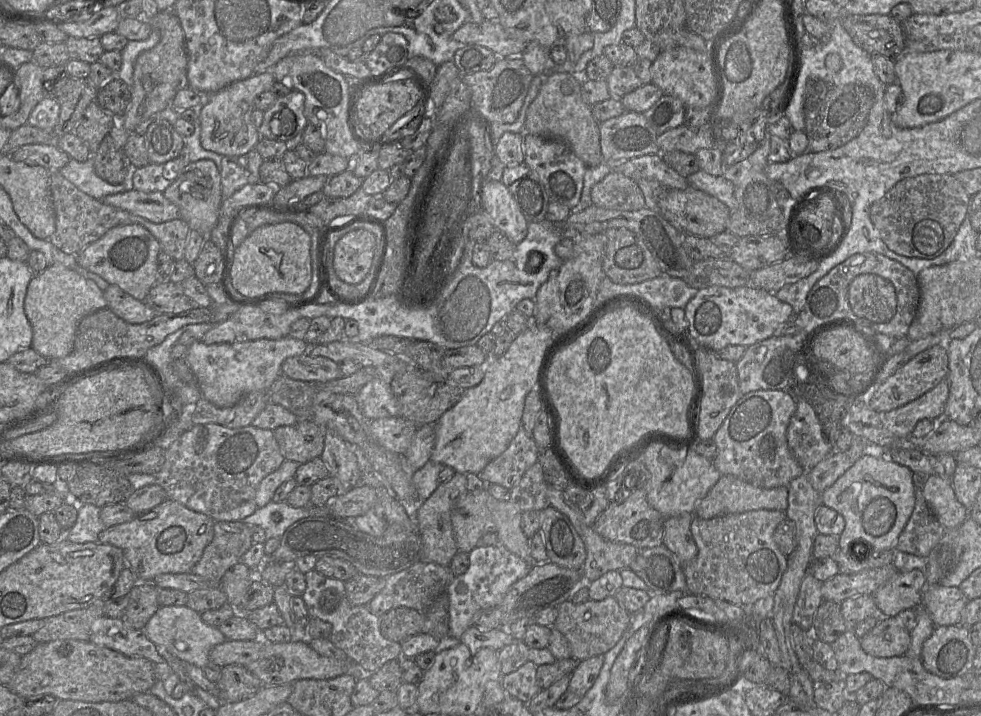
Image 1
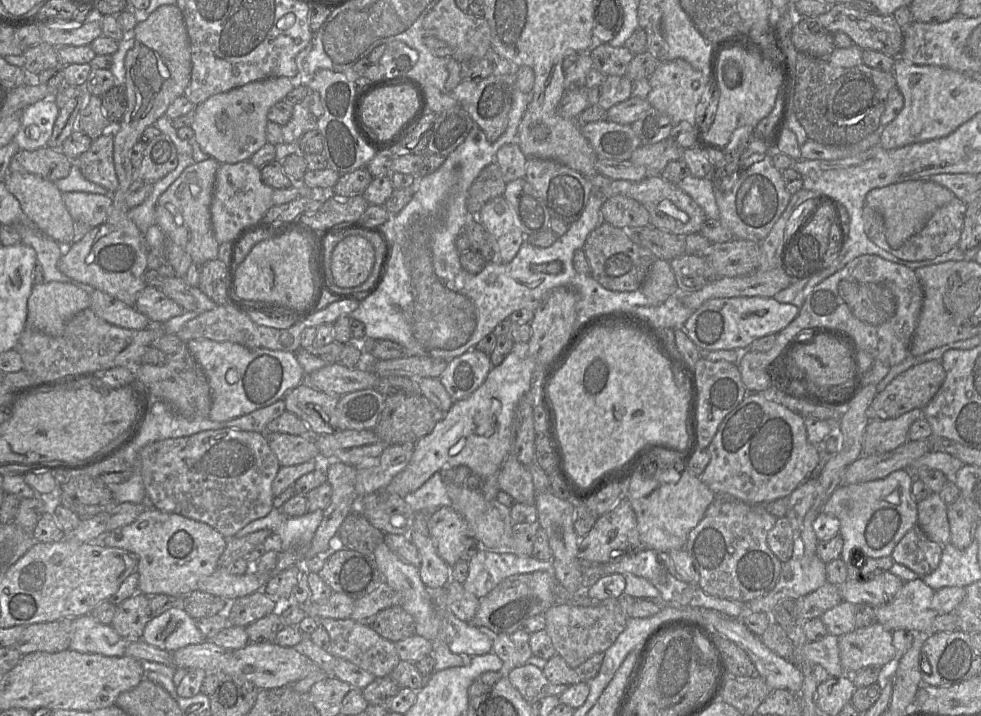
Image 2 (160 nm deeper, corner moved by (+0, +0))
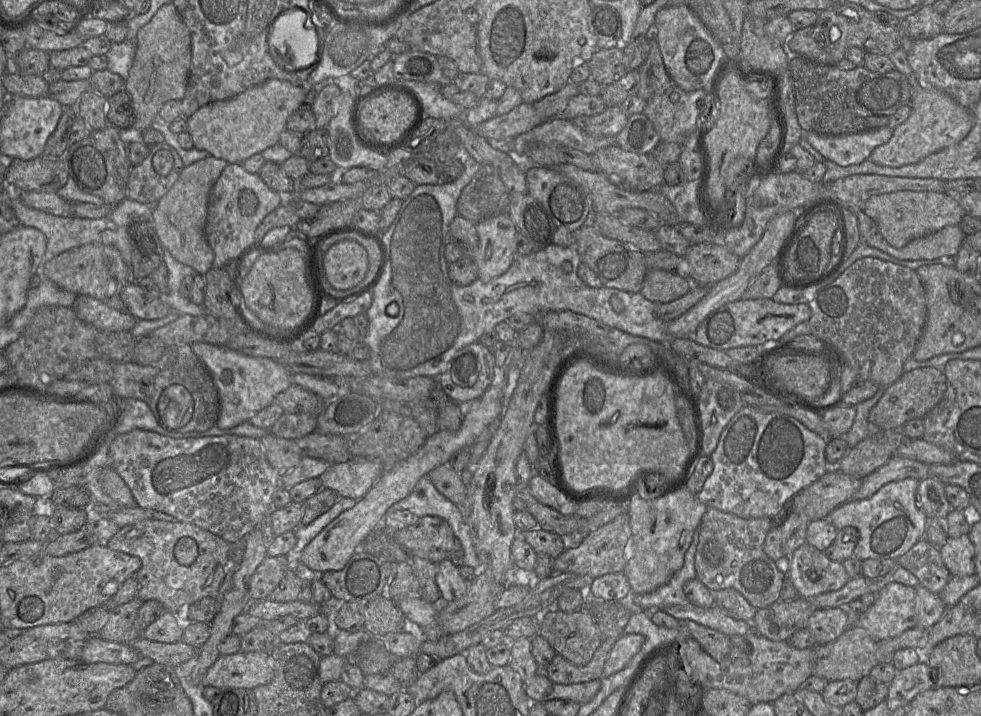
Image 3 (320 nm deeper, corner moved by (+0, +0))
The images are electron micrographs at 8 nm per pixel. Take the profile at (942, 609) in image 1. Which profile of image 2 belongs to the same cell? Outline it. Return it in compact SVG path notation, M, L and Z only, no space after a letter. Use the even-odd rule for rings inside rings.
M922 578L905 582L892 601L876 608L877 623L892 632L905 629L924 637L939 614L933 608L934 594Z

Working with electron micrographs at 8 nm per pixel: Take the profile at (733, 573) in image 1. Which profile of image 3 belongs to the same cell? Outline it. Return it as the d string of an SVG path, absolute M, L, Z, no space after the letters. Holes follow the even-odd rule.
M708 507L699 526L699 542L695 553L696 577L711 591L733 588L756 609L767 608L780 599L785 574L764 552L767 533L772 528L772 518L744 519L734 514Z

